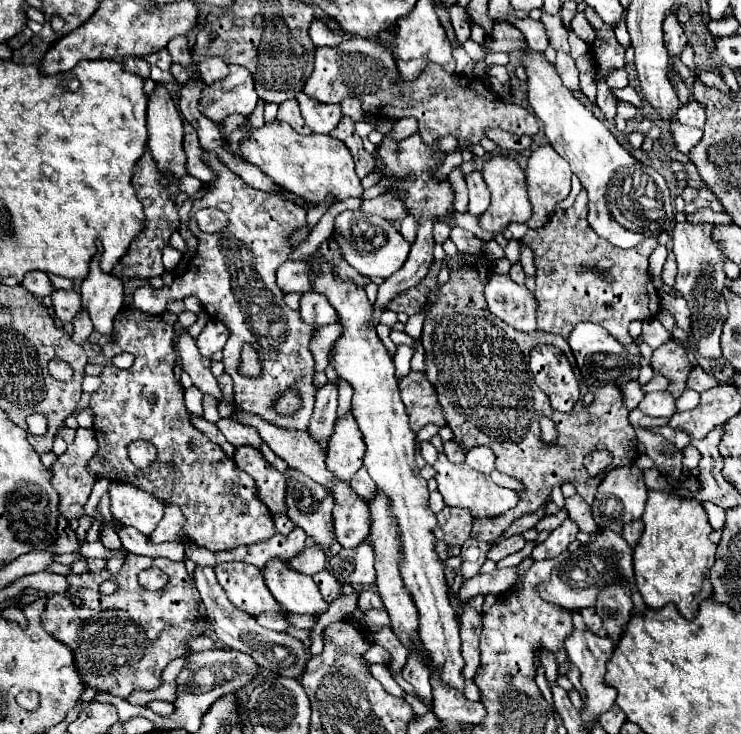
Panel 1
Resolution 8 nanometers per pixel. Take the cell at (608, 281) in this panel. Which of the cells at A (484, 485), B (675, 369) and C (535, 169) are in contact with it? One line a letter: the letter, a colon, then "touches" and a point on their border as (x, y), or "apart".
A: apart
B: apart
C: touches (544, 225)

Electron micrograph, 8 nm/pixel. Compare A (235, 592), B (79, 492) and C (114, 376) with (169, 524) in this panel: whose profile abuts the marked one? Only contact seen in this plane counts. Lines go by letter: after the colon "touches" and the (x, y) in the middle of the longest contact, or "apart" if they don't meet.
A: apart
B: apart
C: touches (182, 514)

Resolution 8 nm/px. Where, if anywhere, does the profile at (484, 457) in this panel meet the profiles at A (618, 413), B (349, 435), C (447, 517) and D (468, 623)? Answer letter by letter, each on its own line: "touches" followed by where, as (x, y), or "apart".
A: touches (490, 450)
B: apart
C: apart
D: apart

